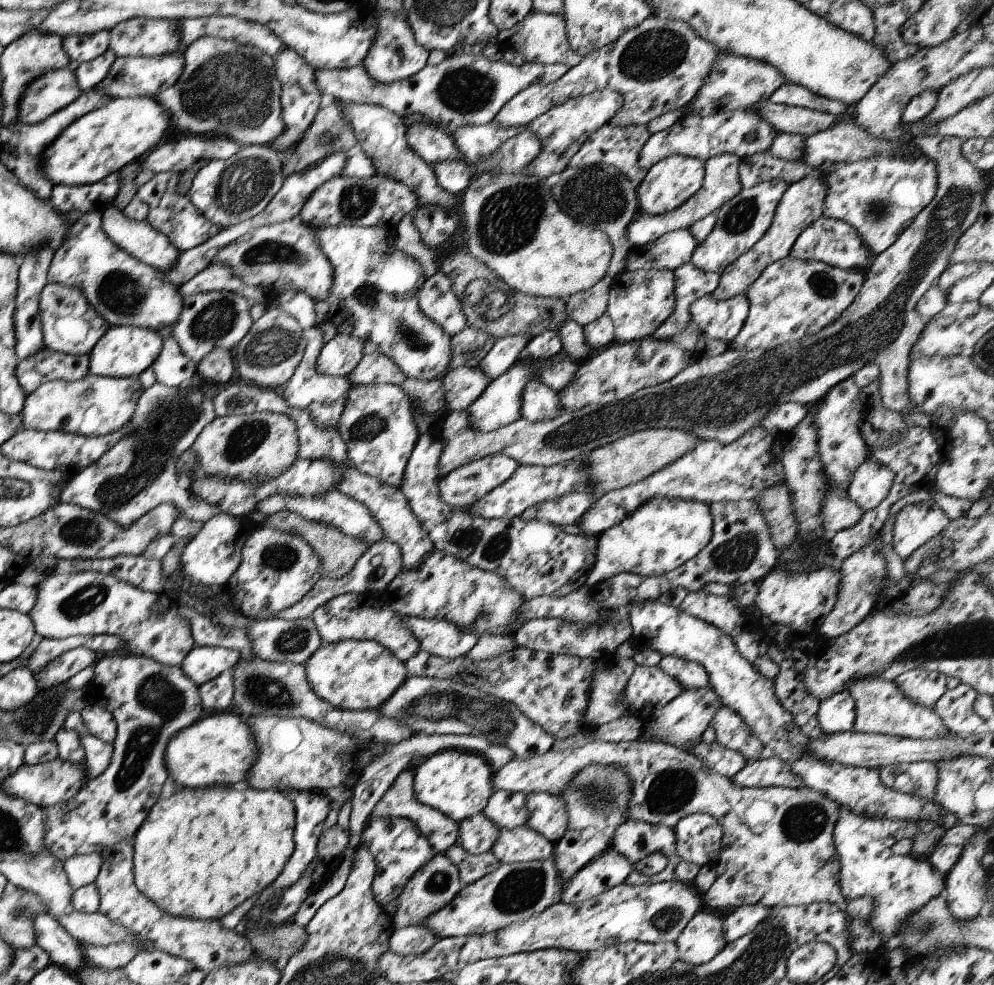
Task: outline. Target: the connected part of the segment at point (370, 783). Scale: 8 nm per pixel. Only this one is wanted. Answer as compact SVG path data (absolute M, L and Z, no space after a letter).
M413 733L407 738L394 745L387 745L385 750L364 767L359 776L352 783L352 797L350 800L351 810L348 824L348 844L354 849L361 846L360 834L363 825L370 818L373 807L377 801L384 795L384 792L391 786L391 783L397 778L400 772L410 769L416 761L426 759L432 754L444 750L458 750L466 753L475 753L485 759L490 769L498 771L503 765L515 759L514 752L507 748L503 742L497 744L490 743L484 735L438 735L423 733Z

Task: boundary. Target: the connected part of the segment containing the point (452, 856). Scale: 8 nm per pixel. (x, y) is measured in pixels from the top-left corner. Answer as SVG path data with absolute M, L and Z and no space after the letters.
M453 843L444 855L456 866L461 886L474 883L484 874L495 870L500 862L491 854L491 851L478 855L469 854L461 845Z

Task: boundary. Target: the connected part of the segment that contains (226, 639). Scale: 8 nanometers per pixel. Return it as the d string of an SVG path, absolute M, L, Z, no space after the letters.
M179 606L178 611L183 618L190 622L190 631L195 647L225 647L236 650L240 654L239 659L251 658L250 638L241 627L227 628L219 625L190 607Z

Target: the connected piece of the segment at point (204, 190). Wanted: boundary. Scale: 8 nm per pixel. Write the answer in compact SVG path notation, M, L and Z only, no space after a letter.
M239 146L229 158L211 159L205 163L195 173L186 194L211 224L222 228L246 221L261 212L283 181L282 158L271 146Z

